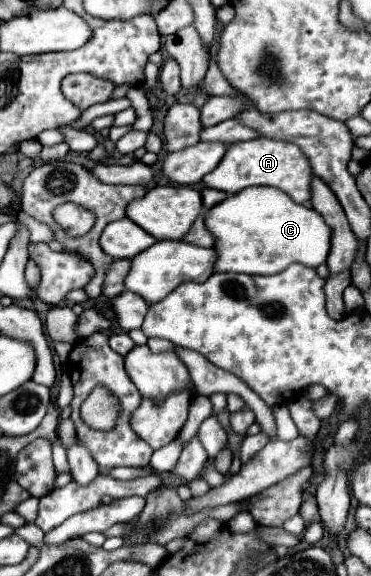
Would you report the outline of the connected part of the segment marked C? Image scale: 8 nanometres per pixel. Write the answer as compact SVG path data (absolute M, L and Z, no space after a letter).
M245 187L205 213L205 227L215 237L215 271L273 275L291 263L319 267L329 253L331 229L315 209L297 205L281 189Z

